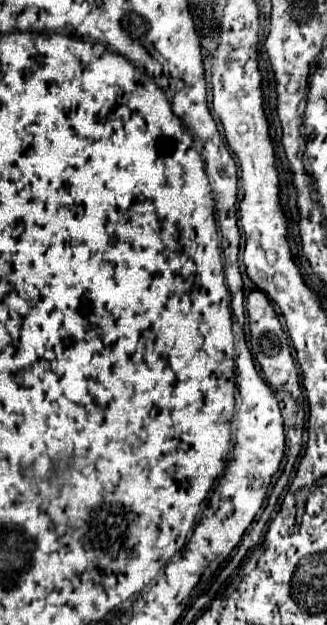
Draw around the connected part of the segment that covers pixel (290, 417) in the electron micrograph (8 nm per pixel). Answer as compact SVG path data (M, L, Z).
M251 291L249 297L247 297L247 313L249 313L249 329L251 329L251 353L259 361L261 371L263 371L269 387L277 387L279 399L285 403L283 405L283 419L285 419L285 437L287 437L287 451L289 451L289 459L287 459L283 473L267 498L268 504L255 523L257 527L253 529L253 531L262 531L271 520L279 495L289 484L295 461L299 457L299 453L301 453L305 411L303 411L303 391L301 391L301 385L299 385L299 373L297 373L297 367L295 367L293 357L291 357L289 333L283 329L283 325L281 325L277 313L275 313L271 301L261 291Z

